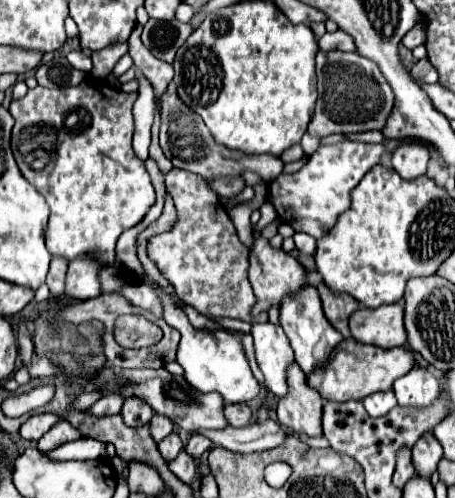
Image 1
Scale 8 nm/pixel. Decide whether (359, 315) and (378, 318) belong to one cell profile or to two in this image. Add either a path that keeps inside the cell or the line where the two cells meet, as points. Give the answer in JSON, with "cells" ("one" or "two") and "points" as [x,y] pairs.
{"cells":"one","points":[[369,315]]}

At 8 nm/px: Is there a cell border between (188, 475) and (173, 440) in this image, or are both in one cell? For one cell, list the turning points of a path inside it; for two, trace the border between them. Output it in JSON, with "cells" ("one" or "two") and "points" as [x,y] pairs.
{"cells":"two","points":[[167,462],[172,462],[172,459],[175,459],[177,456],[179,456],[180,451],[182,451],[183,448]]}

